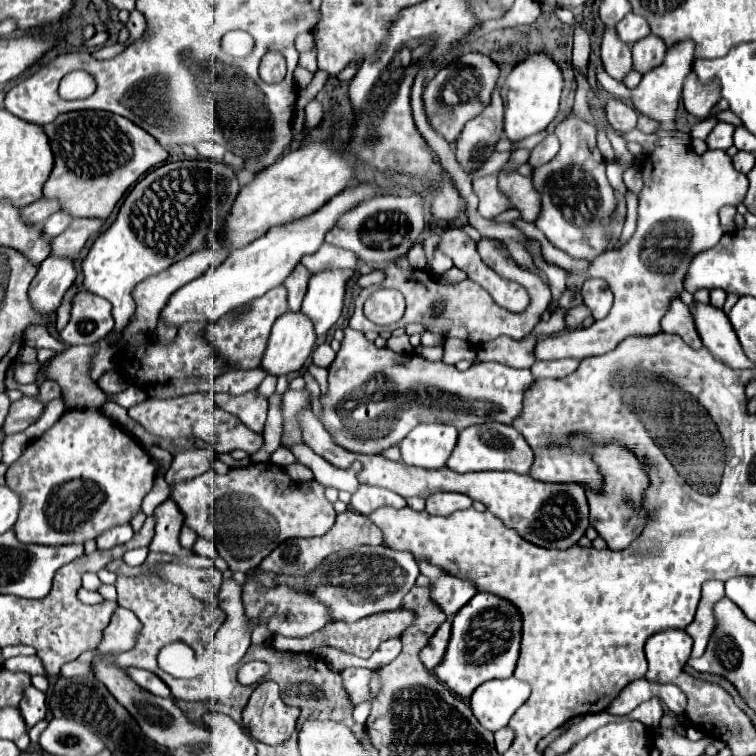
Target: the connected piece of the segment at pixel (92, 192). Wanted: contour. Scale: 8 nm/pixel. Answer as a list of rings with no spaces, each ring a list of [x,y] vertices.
[[[70,111],[56,121],[44,125],[44,133],[48,135],[50,149],[54,153],[54,167],[44,183],[44,199],[58,199],[60,211],[72,215],[72,217],[94,217],[94,219],[106,219],[116,203],[122,199],[122,195],[132,187],[138,177],[148,173],[150,169],[162,165],[168,159],[168,153],[160,147],[160,143],[148,135],[144,129],[128,121],[120,115],[110,115],[108,111]]]

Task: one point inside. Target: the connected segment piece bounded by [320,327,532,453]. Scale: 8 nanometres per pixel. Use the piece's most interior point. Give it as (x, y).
(375, 396)

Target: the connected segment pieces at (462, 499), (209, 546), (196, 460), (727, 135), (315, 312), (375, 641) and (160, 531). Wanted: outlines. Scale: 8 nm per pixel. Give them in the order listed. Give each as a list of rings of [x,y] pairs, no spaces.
[[[434,493],[426,499],[426,511],[430,515],[450,515],[468,507],[472,507],[472,499],[462,493]]]
[[[198,537],[198,539],[196,539],[192,551],[194,551],[196,555],[204,555],[204,557],[210,557],[210,559],[216,559],[216,557],[218,557],[218,551],[216,551],[214,541],[208,541],[208,539],[204,539],[204,537]]]
[[[192,449],[192,451],[176,453],[174,459],[172,459],[170,469],[164,475],[164,479],[170,487],[176,481],[194,479],[194,477],[202,475],[204,471],[212,469],[214,459],[216,459],[216,453],[212,453],[210,449]]]
[[[716,123],[716,127],[712,129],[712,133],[706,139],[706,145],[710,149],[728,149],[732,145],[732,133],[734,133],[734,125],[730,123]]]
[[[328,269],[312,275],[300,311],[314,323],[316,335],[324,335],[342,315],[346,281],[352,275],[352,269]]]
[[[396,609],[396,611],[388,611],[388,613],[376,613],[372,617],[364,617],[352,625],[348,623],[328,623],[324,629],[308,635],[308,637],[274,637],[272,645],[278,649],[278,651],[292,651],[292,653],[310,653],[314,651],[314,647],[320,647],[320,645],[328,645],[328,647],[336,647],[344,653],[352,653],[352,655],[358,655],[358,657],[364,657],[364,659],[370,659],[372,653],[380,647],[380,643],[388,641],[388,639],[394,639],[394,637],[402,637],[402,633],[408,629],[408,625],[412,625],[412,621],[416,621],[416,613],[412,613],[412,609]]]
[[[171,499],[164,501],[154,511],[156,515],[156,535],[152,539],[150,551],[162,551],[177,557],[191,554],[178,543],[178,533],[184,525],[184,515],[180,513],[178,505]]]

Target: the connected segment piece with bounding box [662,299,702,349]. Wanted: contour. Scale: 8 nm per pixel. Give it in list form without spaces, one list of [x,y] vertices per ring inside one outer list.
[[[680,299],[672,301],[668,313],[664,315],[662,331],[680,335],[692,349],[700,349],[702,347],[702,341],[700,341],[700,337],[696,333],[694,321],[692,321],[692,311]]]

